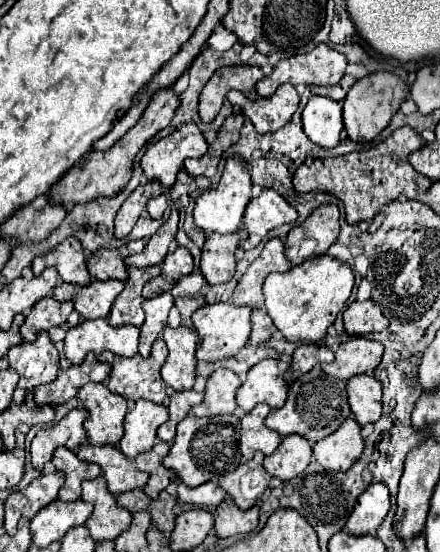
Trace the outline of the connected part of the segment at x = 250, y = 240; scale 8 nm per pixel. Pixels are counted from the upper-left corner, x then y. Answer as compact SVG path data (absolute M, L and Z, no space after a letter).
M263 189L263 193L257 199L251 199L245 215L243 215L243 225L249 231L249 237L239 243L241 249L253 249L257 247L267 231L285 225L285 223L295 223L297 219L297 209L291 207L275 189Z

